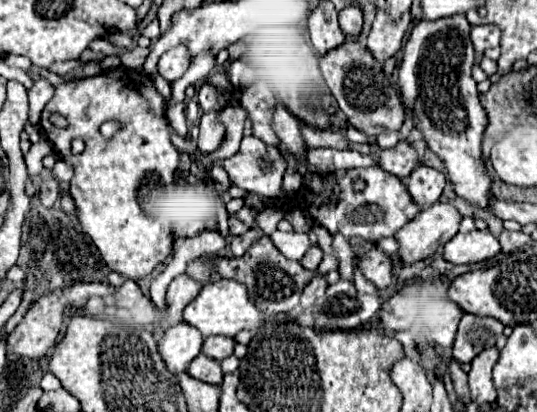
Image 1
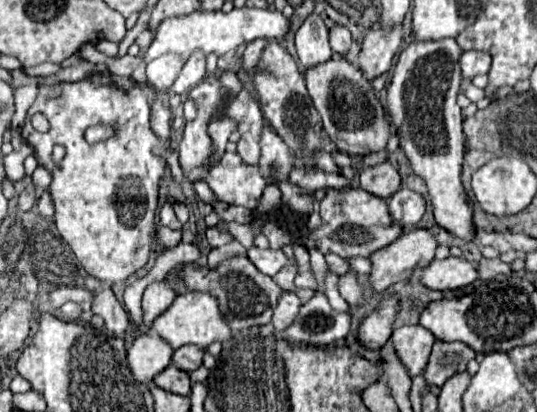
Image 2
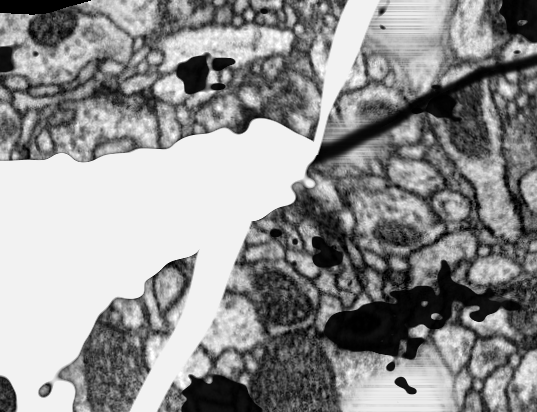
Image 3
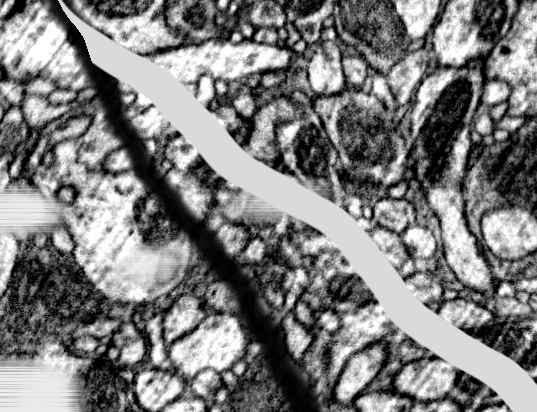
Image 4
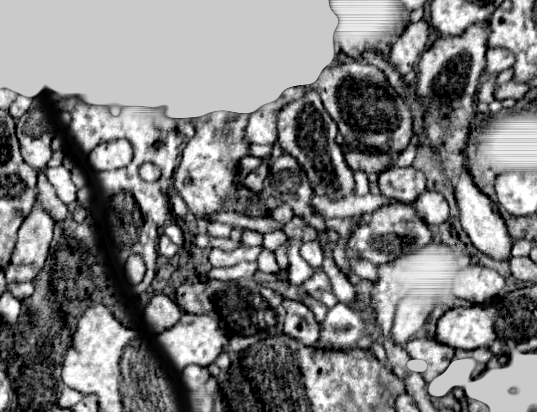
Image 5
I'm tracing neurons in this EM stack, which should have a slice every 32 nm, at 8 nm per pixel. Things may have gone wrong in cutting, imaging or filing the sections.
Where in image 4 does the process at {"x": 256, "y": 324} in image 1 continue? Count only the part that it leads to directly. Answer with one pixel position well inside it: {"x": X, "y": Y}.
{"x": 216, "y": 342}

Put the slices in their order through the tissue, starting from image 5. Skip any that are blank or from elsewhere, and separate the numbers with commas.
5, 4, 3, 2, 1

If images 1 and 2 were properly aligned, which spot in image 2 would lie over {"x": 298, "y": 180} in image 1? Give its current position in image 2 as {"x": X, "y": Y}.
{"x": 278, "y": 196}

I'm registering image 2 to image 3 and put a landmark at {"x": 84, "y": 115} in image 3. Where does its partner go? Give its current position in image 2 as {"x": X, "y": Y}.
{"x": 78, "y": 95}

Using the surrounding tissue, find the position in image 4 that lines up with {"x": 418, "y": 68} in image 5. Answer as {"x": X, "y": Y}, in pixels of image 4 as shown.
{"x": 418, "y": 96}

